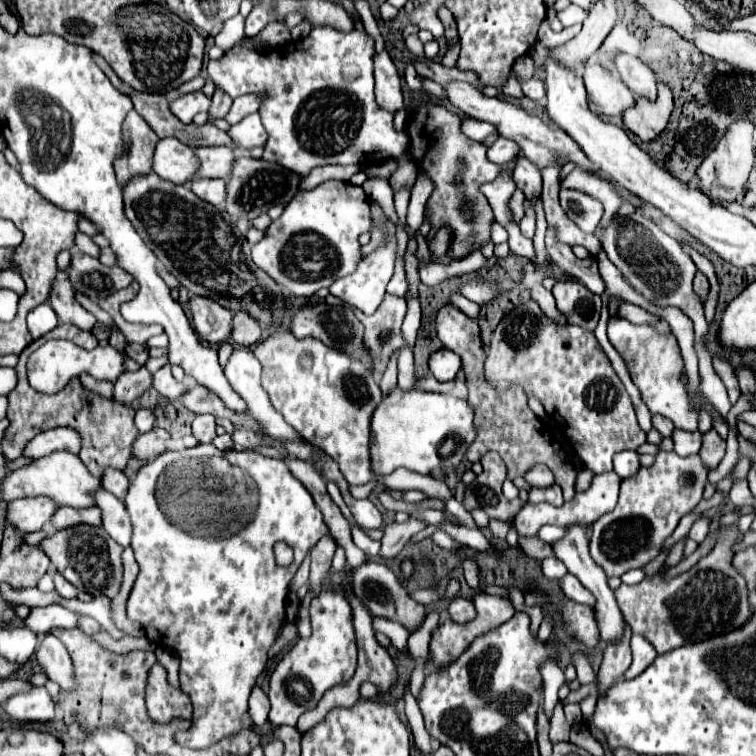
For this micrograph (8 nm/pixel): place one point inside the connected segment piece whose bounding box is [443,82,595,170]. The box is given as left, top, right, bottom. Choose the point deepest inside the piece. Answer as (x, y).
(544, 145)

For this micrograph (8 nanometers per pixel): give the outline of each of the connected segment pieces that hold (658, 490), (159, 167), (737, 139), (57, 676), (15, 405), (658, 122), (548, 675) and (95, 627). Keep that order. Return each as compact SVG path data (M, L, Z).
M659 452L651 468L641 468L635 478L621 480L617 506L591 526L591 558L611 576L651 562L665 538L673 534L679 520L689 514L703 496L709 470L697 454L681 458L675 452Z
M163 138L155 146L153 154L153 172L163 180L185 184L195 180L199 160L193 154L193 148L181 144L177 138Z
M749 120L733 122L727 134L719 140L717 148L701 162L697 168L697 178L701 184L701 192L709 196L711 202L729 204L735 202L749 178L749 172L755 164L755 148L753 148L753 124Z
M47 634L43 642L37 648L37 662L41 670L57 682L61 688L71 690L75 686L73 682L73 670L71 670L71 658L67 654L67 648L55 634Z
M57 324L57 328L53 328L51 332L47 332L45 336L41 336L39 340L33 340L23 354L19 356L19 364L17 368L17 376L19 382L17 386L9 392L9 410L7 410L7 418L11 420L11 424L25 424L33 434L39 434L43 430L49 428L73 428L79 432L81 436L81 450L79 450L79 458L81 462L87 466L89 474L95 474L97 478L103 476L105 468L115 468L115 470L125 470L127 462L131 460L131 448L135 438L139 436L137 428L135 428L135 410L131 406L125 406L113 398L101 398L89 390L85 390L81 386L81 382L69 382L59 394L41 394L37 390L33 390L27 382L27 358L33 350L37 350L37 346L41 346L41 342L53 340L53 338L65 338L75 342L81 348L95 348L97 346L97 338L91 332L83 332L77 326L69 326L69 324Z
M659 82L659 96L655 102L639 98L637 104L623 112L623 122L639 140L651 142L655 140L667 126L673 110L673 96L669 88Z
M545 662L541 666L541 676L543 676L543 710L547 714L547 720L551 720L553 708L559 702L557 690L565 684L565 676L563 670L553 662Z
M81 616L81 622L77 624L77 628L79 628L79 630L83 630L85 634L95 634L95 632L99 632L99 630L101 630L99 622L97 622L97 620L93 620L91 616Z

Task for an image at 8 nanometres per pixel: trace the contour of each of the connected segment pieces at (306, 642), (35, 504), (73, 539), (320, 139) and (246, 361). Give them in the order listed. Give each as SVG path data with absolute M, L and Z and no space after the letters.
M337 588L323 590L311 600L309 612L311 612L311 626L313 626L311 638L299 638L293 644L293 648L283 656L283 660L277 664L269 680L269 686L271 686L269 720L275 726L281 726L281 724L295 726L297 718L303 712L313 710L329 688L349 682L357 668L353 616L351 616L351 606L347 598Z
M21 498L7 504L5 524L11 524L17 532L37 532L59 508L51 498Z
M81 524L81 526L69 526L65 530L57 530L55 534L41 540L39 548L49 556L55 570L79 590L91 592L95 596L99 594L115 596L119 592L121 574L123 574L123 564L121 564L123 548L117 546L117 542L113 542L113 538L109 538L109 534L105 534L101 526Z
M323 26L325 30L311 30L307 38L293 40L279 48L269 50L245 50L243 46L233 48L219 60L209 60L207 74L221 86L231 98L243 94L257 94L261 100L259 116L269 134L263 146L263 160L277 162L295 174L307 176L317 166L327 164L373 164L387 158L399 158L409 138L405 132L395 132L393 114L381 110L373 96L373 40L367 32L353 30L349 34Z
M241 346L235 348L235 352L231 354L231 358L229 358L229 362L227 362L225 376L227 376L229 384L231 384L231 388L245 400L247 412L263 426L263 430L265 430L269 436L273 436L273 438L277 438L277 440L287 440L287 442L305 442L305 438L301 438L301 436L297 434L297 430L293 430L293 428L283 420L283 416L271 406L269 396L267 396L267 392L265 392L263 386L261 386L261 364L259 364L259 360L253 356L253 352L249 352L249 348L241 348Z

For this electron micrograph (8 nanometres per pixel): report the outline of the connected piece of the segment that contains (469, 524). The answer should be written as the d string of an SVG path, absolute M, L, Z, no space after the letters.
M455 498L447 500L447 512L451 512L451 514L459 520L461 526L465 526L465 528L477 528L477 526L475 526L475 520L471 518L471 514L469 514Z

